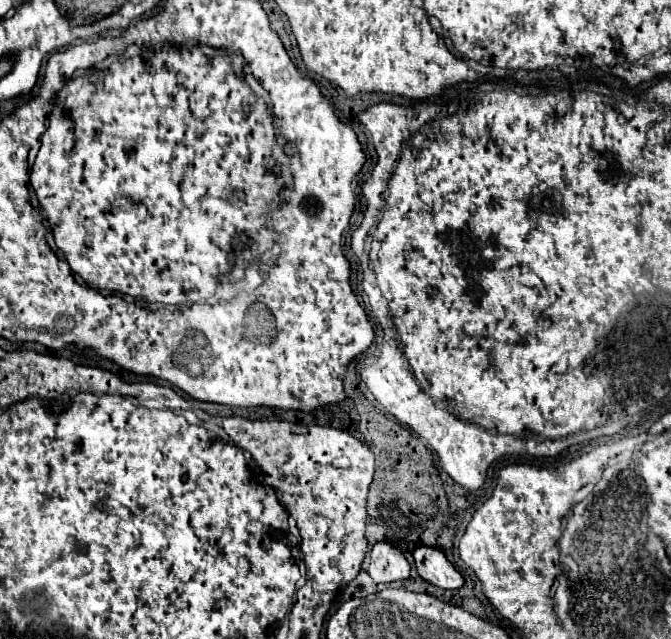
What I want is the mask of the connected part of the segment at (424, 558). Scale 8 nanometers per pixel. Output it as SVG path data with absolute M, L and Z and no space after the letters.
M419 547L413 553L415 567L421 579L441 589L459 589L463 587L463 577L447 561L445 553L437 547Z

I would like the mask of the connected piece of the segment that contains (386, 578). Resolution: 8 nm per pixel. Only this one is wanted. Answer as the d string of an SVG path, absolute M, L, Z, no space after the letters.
M377 543L371 551L367 573L375 583L395 583L409 577L409 563L399 549L389 543Z

